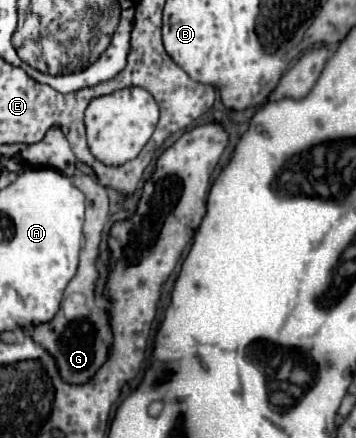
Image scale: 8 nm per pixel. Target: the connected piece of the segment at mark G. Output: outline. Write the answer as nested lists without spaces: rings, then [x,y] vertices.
[[[76,174],[72,178],[72,184],[86,196],[86,222],[84,222],[86,244],[80,252],[80,268],[78,268],[78,274],[70,280],[70,284],[64,292],[64,300],[62,300],[60,310],[54,316],[54,320],[36,326],[32,330],[32,338],[56,360],[56,368],[60,372],[62,382],[86,384],[100,370],[100,366],[108,360],[110,346],[112,346],[110,314],[104,308],[98,308],[94,302],[94,288],[98,282],[96,260],[100,256],[102,230],[108,220],[108,192],[104,186],[100,186],[96,182],[96,178],[92,178],[88,174]]]

